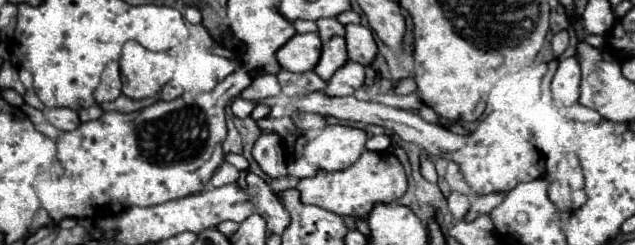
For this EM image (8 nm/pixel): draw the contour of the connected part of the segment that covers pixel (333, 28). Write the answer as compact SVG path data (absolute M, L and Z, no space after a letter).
M320 18L316 20L316 24L322 42L328 42L332 36L344 36L344 26L336 18Z

